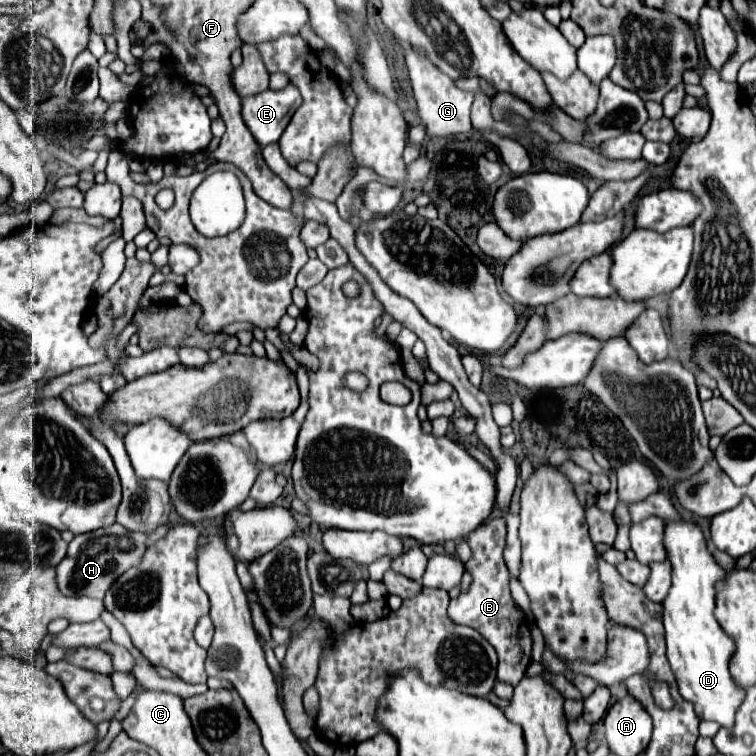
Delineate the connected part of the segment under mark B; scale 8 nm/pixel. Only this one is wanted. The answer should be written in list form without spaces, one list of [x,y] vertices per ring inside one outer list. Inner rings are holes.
[[[491,518],[467,536],[473,558],[465,564],[465,568],[471,572],[473,582],[467,592],[461,592],[455,600],[451,600],[449,618],[455,624],[475,628],[491,642],[491,646],[499,654],[497,680],[515,686],[525,676],[525,670],[531,662],[531,634],[523,610],[513,602],[509,592],[509,570],[503,560],[505,534],[505,518]]]

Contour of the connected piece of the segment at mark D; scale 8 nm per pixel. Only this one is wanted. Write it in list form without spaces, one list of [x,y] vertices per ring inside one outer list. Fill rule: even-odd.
[[[665,520],[663,544],[667,558],[673,566],[673,584],[663,600],[665,608],[666,656],[671,670],[677,676],[679,692],[695,706],[701,720],[715,720],[725,728],[731,728],[735,712],[745,698],[745,692],[735,686],[729,674],[729,660],[733,656],[733,640],[721,630],[715,618],[717,582],[725,580],[727,572],[715,562],[707,550],[703,530],[691,520]]]

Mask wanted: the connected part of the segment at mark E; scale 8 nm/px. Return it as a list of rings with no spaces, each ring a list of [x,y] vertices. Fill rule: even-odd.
[[[293,84],[283,90],[265,90],[243,100],[243,122],[259,146],[277,142],[293,112],[301,106],[301,94]]]

